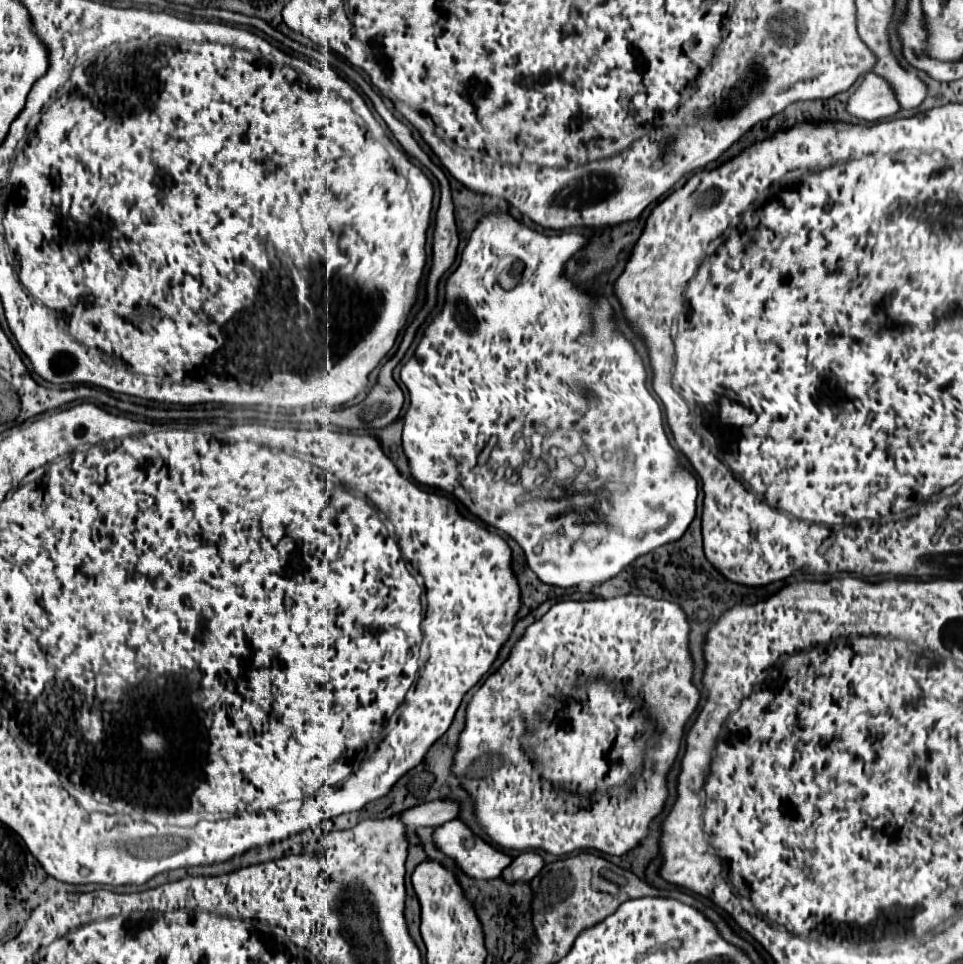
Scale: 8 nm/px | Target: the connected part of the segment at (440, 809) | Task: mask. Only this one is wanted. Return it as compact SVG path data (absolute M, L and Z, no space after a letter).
M434 800L434 802L426 802L422 806L414 806L410 810L406 810L406 814L400 814L406 828L408 830L416 830L420 826L432 826L438 828L444 822L450 822L458 816L458 802L454 800Z

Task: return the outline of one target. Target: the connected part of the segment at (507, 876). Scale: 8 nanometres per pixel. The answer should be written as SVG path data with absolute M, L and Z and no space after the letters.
M522 852L514 864L504 869L502 878L507 882L530 882L544 866L544 860L538 852Z

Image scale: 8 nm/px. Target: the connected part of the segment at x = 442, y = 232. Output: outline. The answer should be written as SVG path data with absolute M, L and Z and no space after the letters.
M438 168L432 172L442 190L440 206L436 212L436 230L434 230L434 256L432 256L432 270L428 276L428 286L426 292L438 292L438 282L442 274L454 264L456 260L456 250L458 250L458 230L456 230L456 220L454 220L454 204L450 196L450 184L446 174Z

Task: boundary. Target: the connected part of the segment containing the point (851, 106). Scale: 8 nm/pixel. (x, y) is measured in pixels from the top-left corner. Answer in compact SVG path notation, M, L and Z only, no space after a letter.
M874 72L866 74L864 82L848 100L848 112L870 122L890 118L898 110L900 110L900 104L892 86Z

